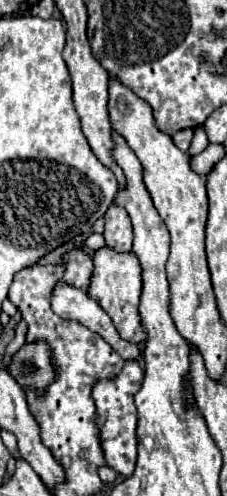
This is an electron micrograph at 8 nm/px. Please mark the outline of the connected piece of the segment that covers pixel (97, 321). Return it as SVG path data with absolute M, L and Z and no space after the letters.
M58 282L52 290L52 310L66 320L78 320L92 332L100 334L124 360L136 360L140 350L136 344L126 342L118 336L110 316L88 296L86 290L70 286L66 282Z

